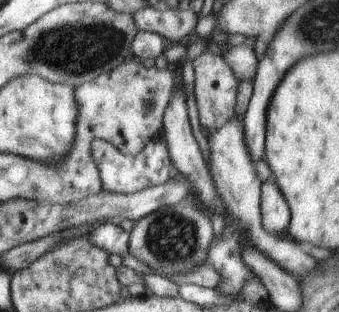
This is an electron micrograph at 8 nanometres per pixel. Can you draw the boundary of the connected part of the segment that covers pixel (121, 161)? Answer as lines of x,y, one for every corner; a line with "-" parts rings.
160,137
154,138
133,157
122,154
116,146
100,139
92,141
91,153
101,176
103,190
111,193
131,195
145,188
163,185
169,181
170,168
173,167
167,144

